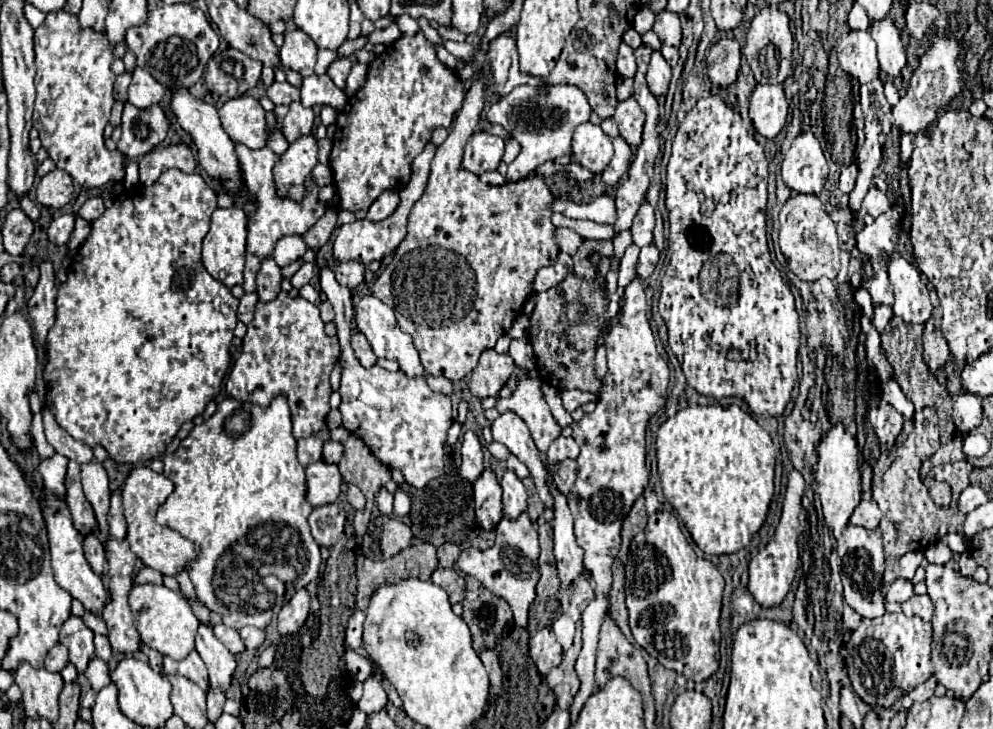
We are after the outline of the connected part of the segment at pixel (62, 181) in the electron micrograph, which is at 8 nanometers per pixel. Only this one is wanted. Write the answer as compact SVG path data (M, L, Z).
M52 170L46 176L42 176L38 188L36 188L36 198L42 206L48 208L62 208L66 206L74 196L74 186L72 186L72 178L70 174L66 174L66 170Z

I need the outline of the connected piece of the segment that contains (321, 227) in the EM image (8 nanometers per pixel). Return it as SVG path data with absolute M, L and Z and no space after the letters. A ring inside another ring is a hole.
M328 208L328 212L304 234L304 240L312 250L320 250L322 244L328 242L332 230L336 228L336 218L338 218L338 210Z

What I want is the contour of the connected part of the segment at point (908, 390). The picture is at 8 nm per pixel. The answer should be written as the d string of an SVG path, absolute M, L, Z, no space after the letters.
M894 316L884 334L882 334L882 346L884 350L888 352L888 362L892 364L894 368L894 380L900 384L902 392L906 394L906 398L912 402L916 411L920 411L925 407L934 407L938 412L938 418L940 418L940 430L942 434L948 434L948 436L942 436L942 448L938 450L936 458L932 458L930 462L932 464L942 464L942 460L946 462L956 462L956 460L966 460L964 452L962 452L962 438L954 438L954 424L952 424L952 404L950 404L950 394L946 390L942 390L942 396L940 396L940 384L934 374L928 370L928 366L924 364L922 360L922 332L924 332L924 326L920 324L908 324L904 322L902 318Z

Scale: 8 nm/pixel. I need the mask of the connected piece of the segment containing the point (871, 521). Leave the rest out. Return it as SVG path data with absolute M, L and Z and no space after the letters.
M862 500L858 504L858 508L854 510L854 514L850 518L850 524L862 526L866 530L876 530L880 520L882 520L882 512L880 512L878 504L874 500Z

